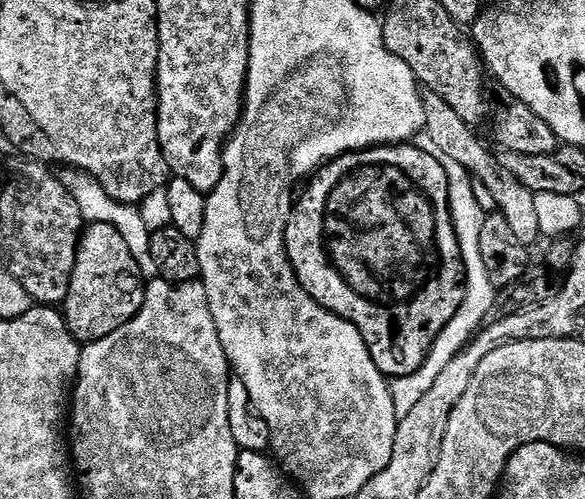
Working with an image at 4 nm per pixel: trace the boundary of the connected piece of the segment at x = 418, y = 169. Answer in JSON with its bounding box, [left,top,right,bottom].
[285,143,463,379]

